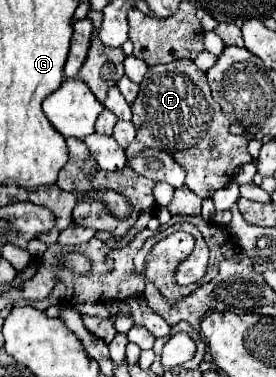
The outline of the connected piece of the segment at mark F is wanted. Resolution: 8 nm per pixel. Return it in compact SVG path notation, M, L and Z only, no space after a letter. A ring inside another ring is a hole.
M192 60L150 66L140 82L132 112L132 124L138 128L138 134L126 150L126 158L132 160L146 148L168 152L186 170L186 186L200 198L208 198L216 190L228 186L232 174L240 166L252 162L246 148L248 142L242 136L230 134L230 120L212 98L206 74Z

